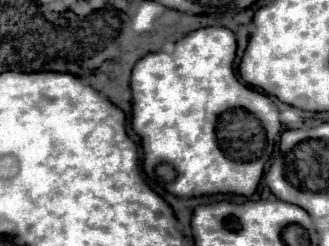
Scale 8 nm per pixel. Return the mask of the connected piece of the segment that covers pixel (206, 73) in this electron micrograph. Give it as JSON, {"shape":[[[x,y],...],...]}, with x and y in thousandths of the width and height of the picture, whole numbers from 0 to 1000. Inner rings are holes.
{"shape":[[[614,110],[614,118],[596,118],[596,126],[571,134],[565,150],[553,150],[535,175],[523,215],[505,215],[505,207],[450,215],[401,280],[401,305],[395,305],[401,533],[432,573],[438,695],[444,695],[450,728],[474,736],[486,760],[498,760],[511,785],[523,785],[535,801],[608,801],[608,793],[663,793],[663,785],[760,801],[784,760],[784,736],[802,703],[802,671],[815,663],[815,630],[827,622],[833,581],[845,581],[845,565],[851,565],[851,484],[845,484],[839,427],[802,378],[772,370],[772,362],[748,354],[736,329],[723,329],[717,289],[711,289],[711,232],[717,232],[717,150],[699,118],[687,118],[687,110]]]}

